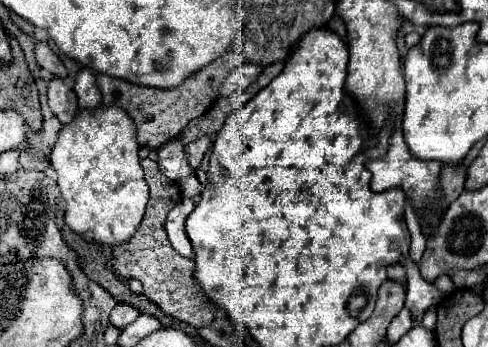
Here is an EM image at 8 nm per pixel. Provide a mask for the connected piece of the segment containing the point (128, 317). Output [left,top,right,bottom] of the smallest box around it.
[110,304,140,330]

